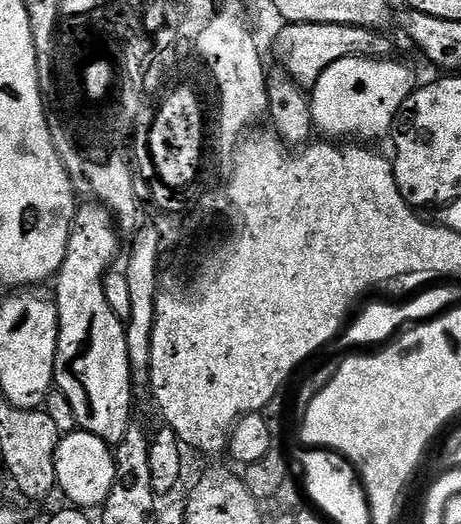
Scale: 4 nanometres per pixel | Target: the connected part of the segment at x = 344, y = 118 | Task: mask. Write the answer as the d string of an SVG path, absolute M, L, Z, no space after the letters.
M346 57L333 63L309 93L314 128L318 132L320 129L323 132L320 134L327 139L358 139L363 143L375 143L378 137L386 138L394 126L395 116L416 84L410 67L395 60Z

